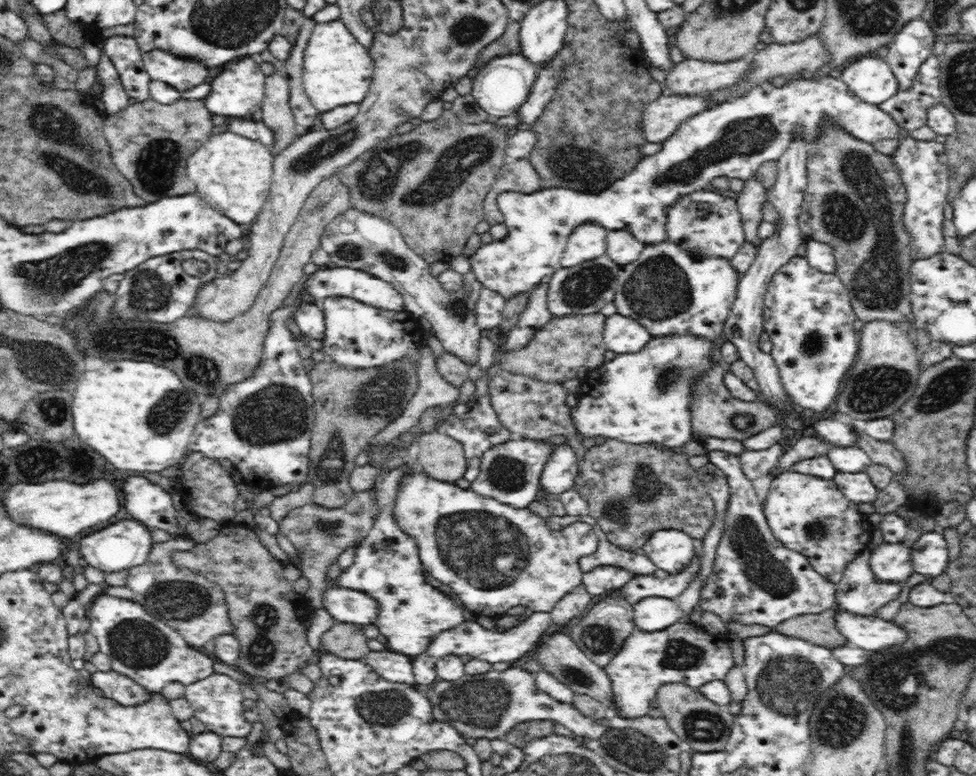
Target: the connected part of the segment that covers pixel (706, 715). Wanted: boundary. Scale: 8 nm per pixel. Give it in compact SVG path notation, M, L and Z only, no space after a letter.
M682 683L660 686L655 697L668 726L686 743L688 749L693 752L716 752L725 749L735 717L726 706L708 700L698 689Z

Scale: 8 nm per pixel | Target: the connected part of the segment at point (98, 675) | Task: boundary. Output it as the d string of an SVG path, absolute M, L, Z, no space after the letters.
M114 670L111 672L97 671L92 674L91 684L96 688L100 688L104 693L104 697L114 699L116 702L126 706L142 704L151 695L136 681Z

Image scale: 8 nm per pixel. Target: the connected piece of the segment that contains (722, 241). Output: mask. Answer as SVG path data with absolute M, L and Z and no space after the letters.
M694 192L684 196L680 202L668 208L668 240L680 240L680 244L688 244L699 257L727 257L731 259L739 247L745 242L740 211L732 198L720 196L716 192Z

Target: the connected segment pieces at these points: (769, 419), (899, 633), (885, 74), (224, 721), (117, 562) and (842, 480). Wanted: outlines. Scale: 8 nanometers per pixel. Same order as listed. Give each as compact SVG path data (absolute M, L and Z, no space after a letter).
M712 363L711 370L695 384L694 403L691 404L691 434L714 438L744 441L777 423L778 418L769 405L758 399L752 402L734 398L723 382L726 370L719 363Z
M836 610L836 628L846 637L848 644L864 650L878 652L902 644L906 640L906 632L892 622L870 616L854 616Z
M868 54L842 72L841 80L860 100L882 104L899 92L898 81L885 59Z
M215 673L206 679L194 682L194 684L185 685L184 697L192 705L193 716L200 720L200 722L203 722L208 731L219 734L222 737L245 738L250 734L252 723L248 722L244 715L242 715L244 714L244 709L242 709L244 698L240 692L240 683L232 680L230 676Z
M120 520L116 524L106 526L104 530L98 530L90 536L84 536L80 540L80 554L84 560L94 566L102 573L120 572L135 567L140 567L146 563L152 550L153 541L151 530L138 524L136 520Z
M835 471L833 479L843 495L856 504L871 503L877 497L878 488L872 484L870 477L865 472L842 473Z

